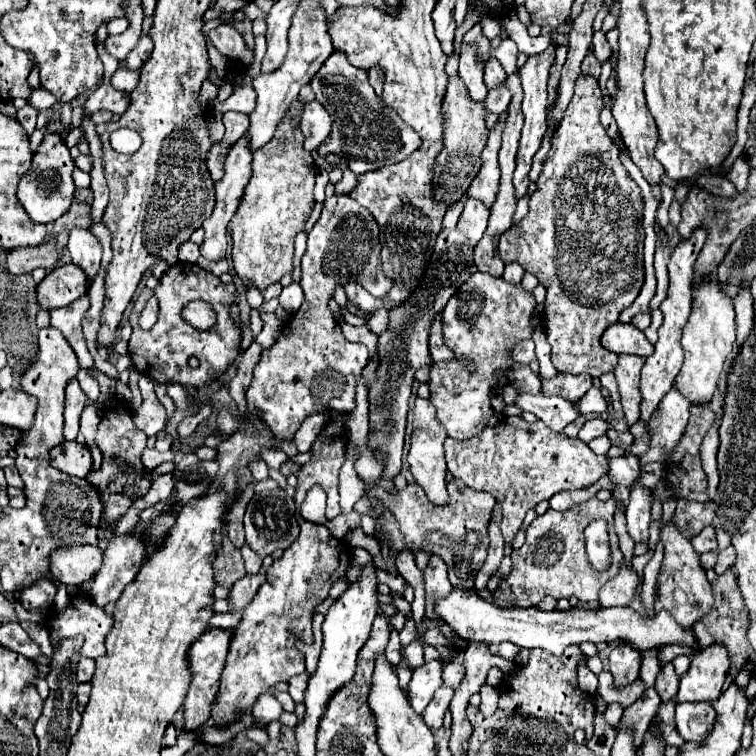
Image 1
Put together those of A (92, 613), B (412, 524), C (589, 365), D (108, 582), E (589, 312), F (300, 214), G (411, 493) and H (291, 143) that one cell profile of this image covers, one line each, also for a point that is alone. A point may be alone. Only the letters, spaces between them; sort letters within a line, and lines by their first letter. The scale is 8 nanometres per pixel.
A
B G
C E
D
F H

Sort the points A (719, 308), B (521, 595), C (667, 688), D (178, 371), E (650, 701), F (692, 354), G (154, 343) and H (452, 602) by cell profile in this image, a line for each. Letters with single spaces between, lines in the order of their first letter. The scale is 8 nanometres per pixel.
A F
B
C
D G
E
H

